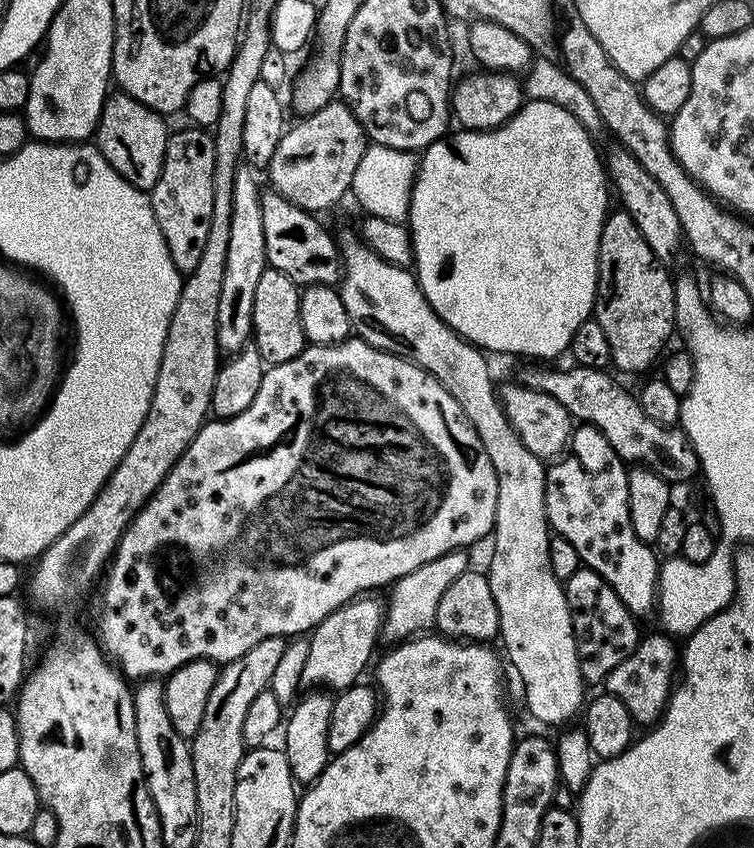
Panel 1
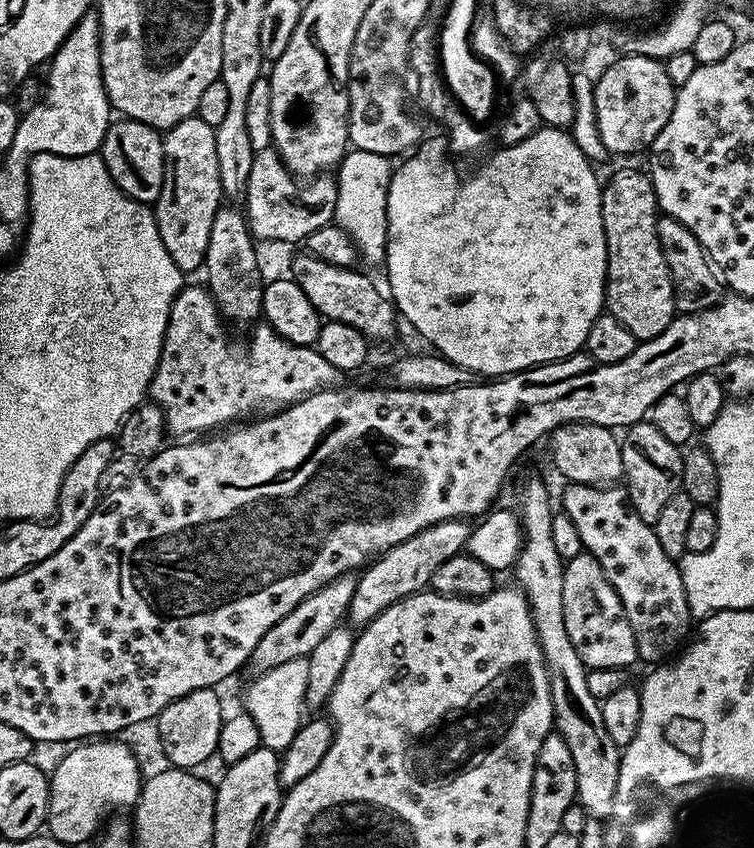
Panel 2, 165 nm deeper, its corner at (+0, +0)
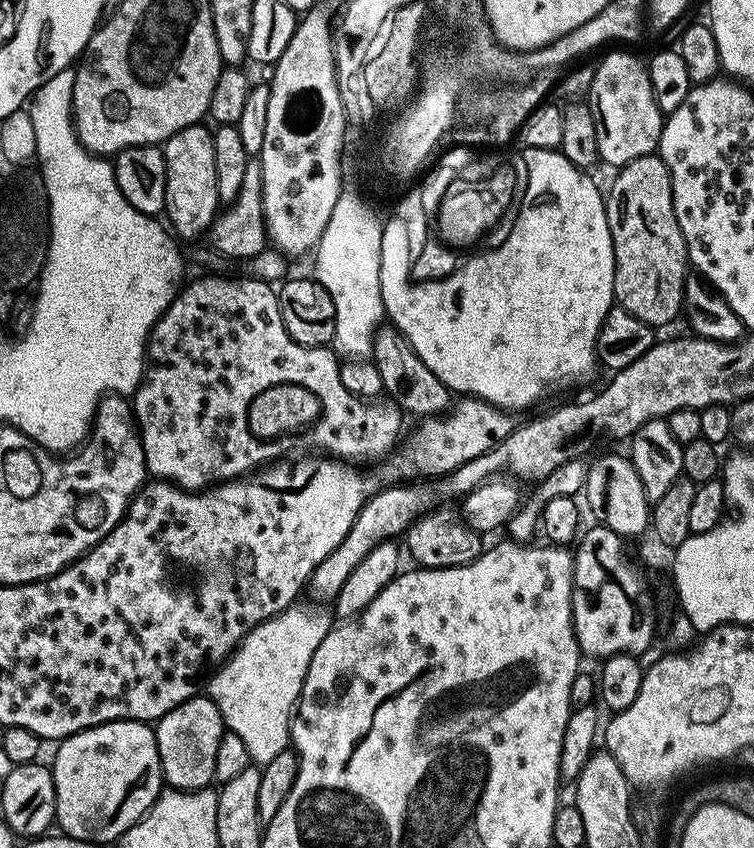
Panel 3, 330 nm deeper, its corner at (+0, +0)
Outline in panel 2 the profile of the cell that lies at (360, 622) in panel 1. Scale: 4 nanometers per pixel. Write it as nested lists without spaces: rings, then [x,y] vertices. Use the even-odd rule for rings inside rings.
[[[467,519],[443,520],[406,538],[406,542],[387,548],[359,573],[347,619],[353,620],[353,625],[367,626],[374,617],[382,614],[382,610],[394,606],[394,602],[425,591],[431,585],[434,570],[438,570],[442,562],[461,555],[467,549],[472,530],[473,525]]]

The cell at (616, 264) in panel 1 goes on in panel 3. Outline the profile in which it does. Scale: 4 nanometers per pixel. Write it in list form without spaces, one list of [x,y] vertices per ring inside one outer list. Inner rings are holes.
[[[659,154],[634,158],[634,162],[623,165],[615,179],[615,185],[604,202],[608,215],[610,238],[614,246],[614,300],[619,307],[630,310],[634,318],[646,322],[654,330],[660,330],[677,315],[684,306],[684,281],[690,272],[688,247],[678,230],[678,218],[674,214],[672,197],[672,172],[662,162]]]

